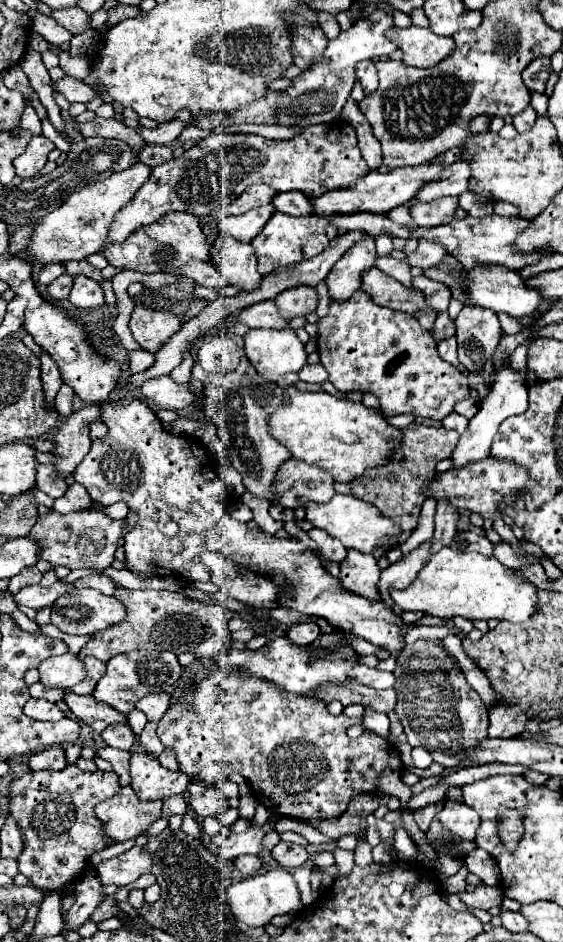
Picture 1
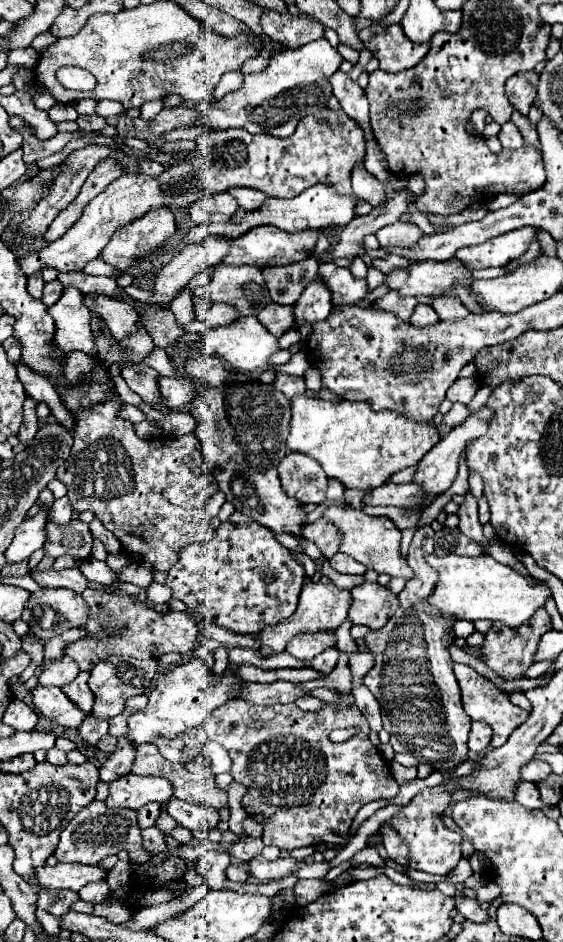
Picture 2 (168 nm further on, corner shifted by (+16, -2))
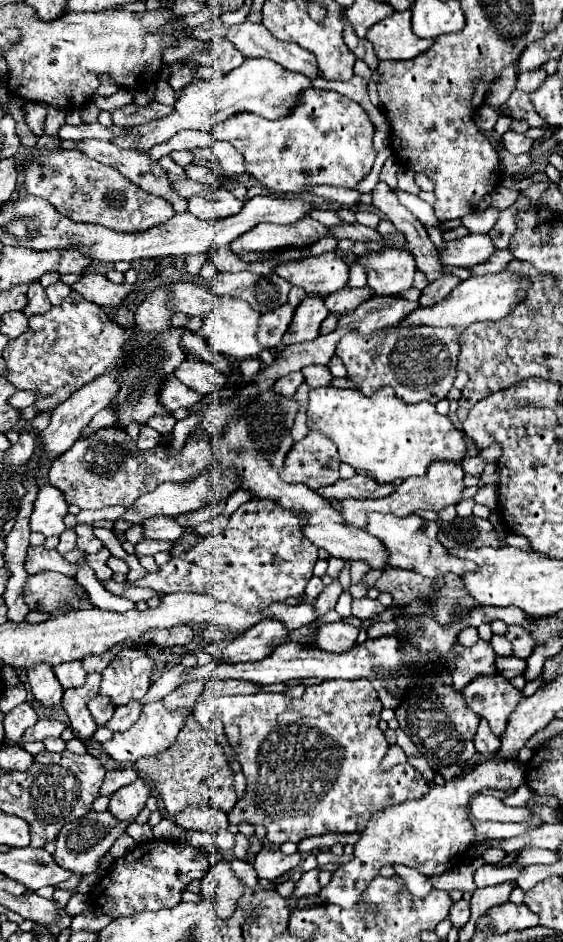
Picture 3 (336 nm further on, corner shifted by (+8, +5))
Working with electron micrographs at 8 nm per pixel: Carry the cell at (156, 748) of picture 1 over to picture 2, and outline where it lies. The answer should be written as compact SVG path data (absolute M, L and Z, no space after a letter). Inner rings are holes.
M120 736L116 750L110 754L106 764L100 768L100 780L112 782L118 776L128 774L134 758L136 758L136 746L126 736Z

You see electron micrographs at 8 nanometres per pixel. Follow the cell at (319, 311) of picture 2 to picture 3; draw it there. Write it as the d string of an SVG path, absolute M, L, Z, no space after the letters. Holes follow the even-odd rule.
M306 299L296 307L294 319L282 337L282 345L294 345L302 341L316 339L320 333L320 323L328 317L328 309L322 299Z

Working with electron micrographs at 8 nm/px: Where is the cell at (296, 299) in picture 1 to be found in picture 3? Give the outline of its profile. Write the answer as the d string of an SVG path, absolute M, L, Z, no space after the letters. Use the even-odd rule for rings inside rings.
M284 305L284 307L278 307L274 311L264 313L258 321L258 331L256 331L260 345L266 347L266 349L276 347L280 343L282 335L286 333L286 329L292 321L292 315L294 315L292 305Z

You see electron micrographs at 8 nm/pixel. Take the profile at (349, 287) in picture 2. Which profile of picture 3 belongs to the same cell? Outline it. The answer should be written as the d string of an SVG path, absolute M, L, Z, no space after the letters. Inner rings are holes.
M334 253L280 261L274 267L274 273L290 285L302 287L310 295L330 295L344 289L348 281L348 265Z

